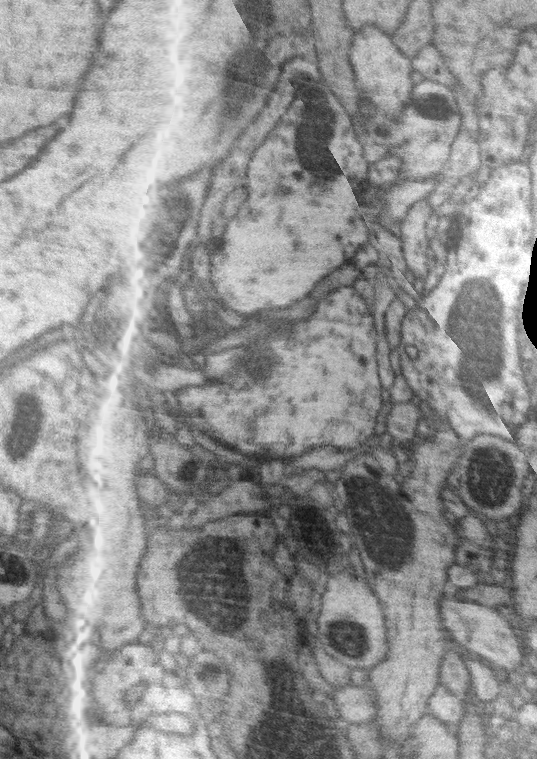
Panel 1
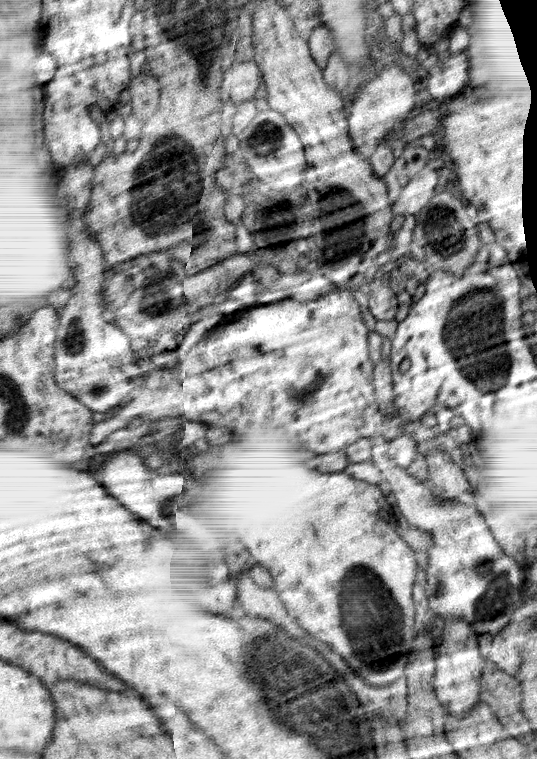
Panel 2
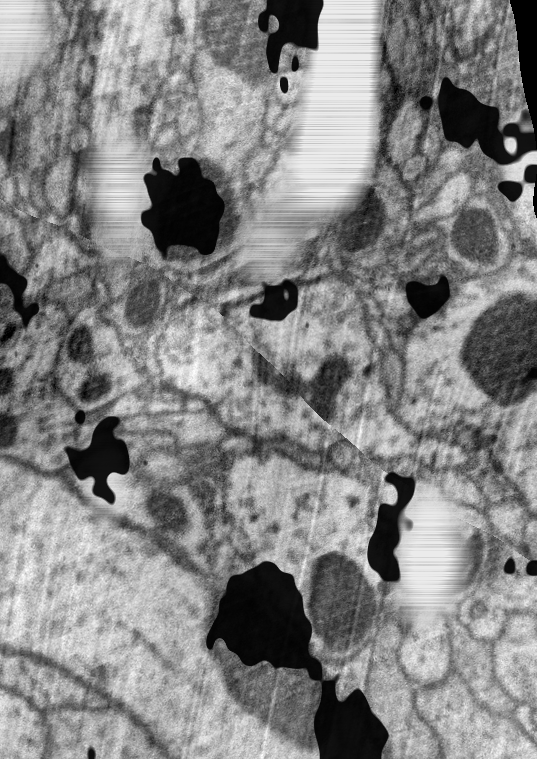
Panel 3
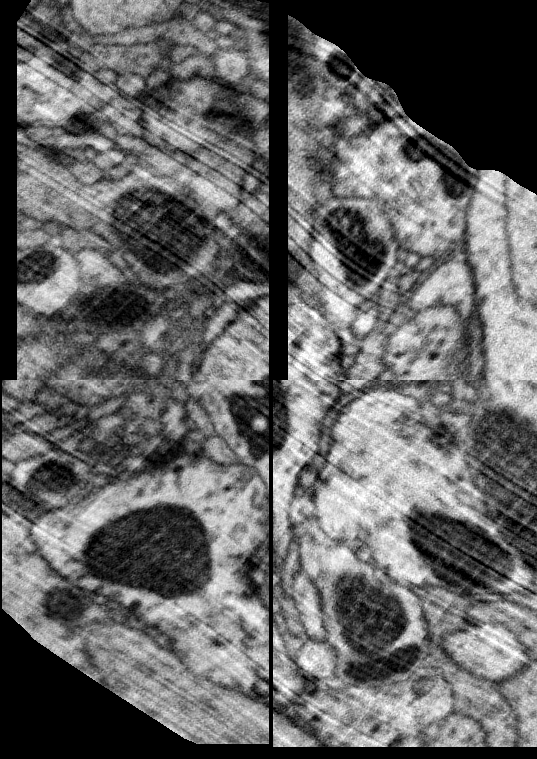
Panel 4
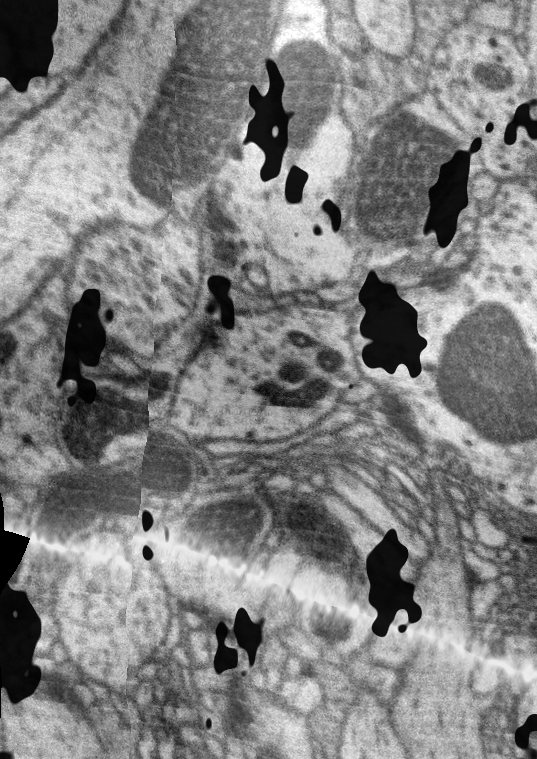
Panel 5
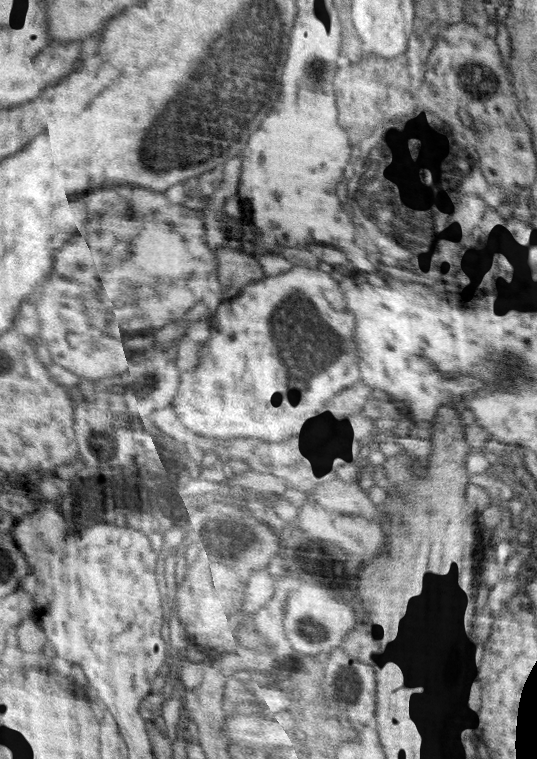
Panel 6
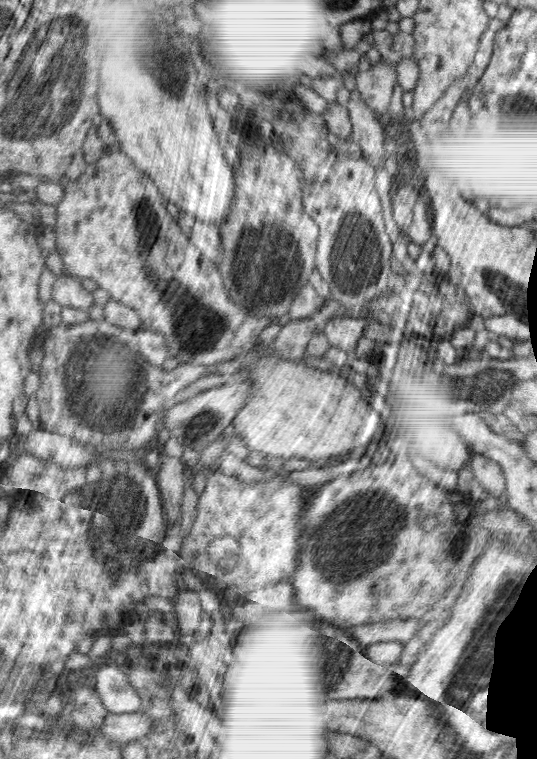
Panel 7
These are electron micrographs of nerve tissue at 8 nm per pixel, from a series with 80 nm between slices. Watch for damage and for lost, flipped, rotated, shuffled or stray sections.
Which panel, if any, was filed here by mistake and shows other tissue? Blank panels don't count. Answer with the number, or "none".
7

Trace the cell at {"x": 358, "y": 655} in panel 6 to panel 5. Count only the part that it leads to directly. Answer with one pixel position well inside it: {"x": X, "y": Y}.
{"x": 388, "y": 645}

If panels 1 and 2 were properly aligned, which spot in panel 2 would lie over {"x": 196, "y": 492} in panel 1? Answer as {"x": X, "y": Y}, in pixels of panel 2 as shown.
{"x": 162, "y": 279}

